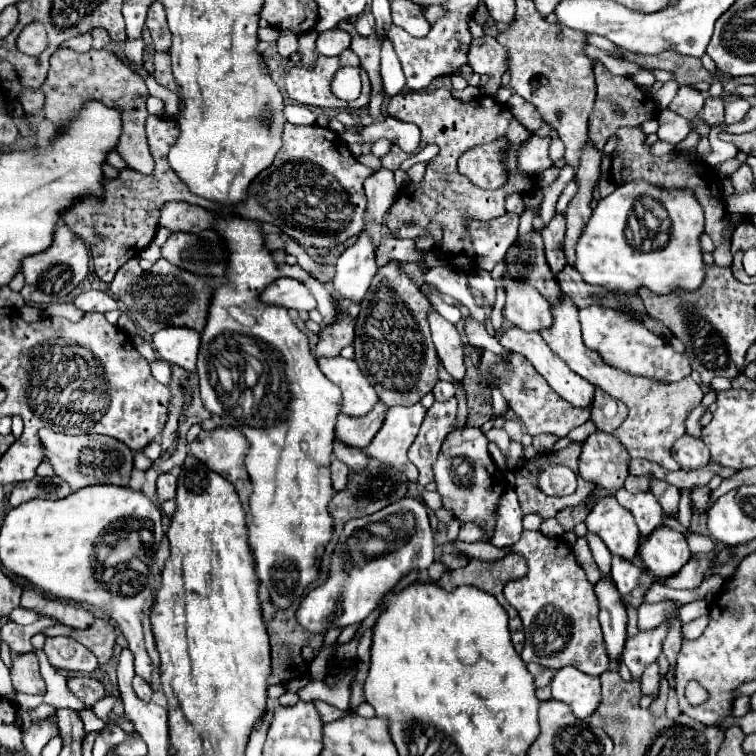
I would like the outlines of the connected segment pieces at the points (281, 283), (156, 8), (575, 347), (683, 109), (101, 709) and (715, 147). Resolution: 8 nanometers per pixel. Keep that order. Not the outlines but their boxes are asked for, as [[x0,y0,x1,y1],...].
[[260,278,316,312],[146,2,172,52],[540,298,704,470],[668,86,704,120],[92,696,116,720],[706,124,738,166]]

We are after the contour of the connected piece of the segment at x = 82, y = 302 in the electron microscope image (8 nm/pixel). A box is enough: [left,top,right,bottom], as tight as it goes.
[74,290,118,312]

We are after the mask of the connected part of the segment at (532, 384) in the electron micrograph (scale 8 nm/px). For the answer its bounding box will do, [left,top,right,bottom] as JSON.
[480,352,590,438]

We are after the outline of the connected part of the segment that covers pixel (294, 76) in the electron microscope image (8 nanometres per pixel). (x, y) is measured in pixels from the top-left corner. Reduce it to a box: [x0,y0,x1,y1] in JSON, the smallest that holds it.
[286,48,370,110]

